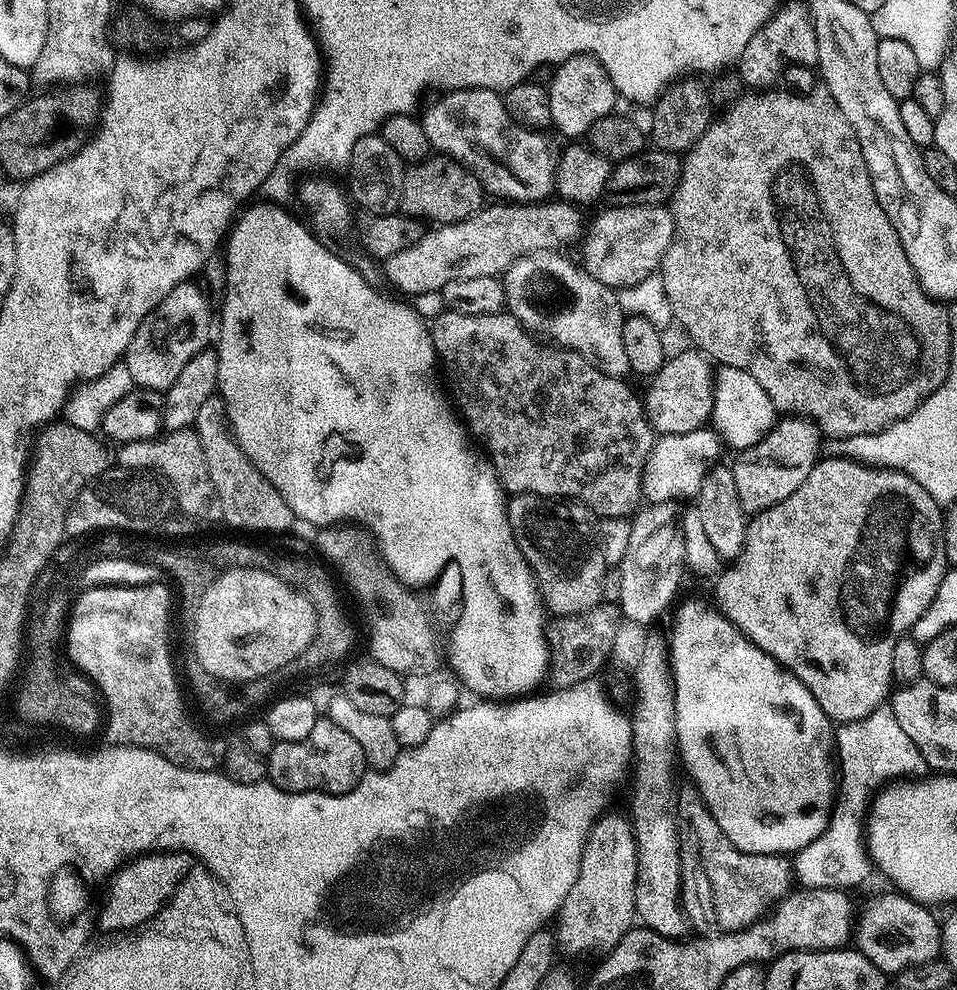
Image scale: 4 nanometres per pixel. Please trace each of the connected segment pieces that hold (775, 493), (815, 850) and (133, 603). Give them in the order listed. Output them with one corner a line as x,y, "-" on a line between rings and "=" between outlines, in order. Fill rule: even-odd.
784,418
775,429
759,440
754,446
743,449
730,467
734,474
734,486
738,489
738,502
742,502
745,514
764,512
770,506
778,506
802,482
806,474
814,470
816,461
821,459
820,440
822,433
811,421
803,418
=
840,802
833,807
832,816
828,819
828,825
824,828
824,832
822,834
818,834
818,838
814,838
814,842
810,842
806,846
799,848
791,857
790,863
792,865
792,875
795,883
799,885
800,888
839,888
841,890
853,890
852,888
858,887
859,884
867,878
868,868
870,872
870,857
866,847
866,836
862,831
862,817
865,815
865,812
866,808
863,804
843,804
=
109,583
101,587
85,587
71,605
66,620
68,656
76,668
81,668
100,687
108,703
108,736
113,745
126,748
145,748
157,752
183,768
195,772
211,772
219,769
226,751
225,745
211,740
211,735
184,723
177,699
178,685
174,680
177,670
172,669
172,652
168,649
168,611
172,608
172,596
164,584

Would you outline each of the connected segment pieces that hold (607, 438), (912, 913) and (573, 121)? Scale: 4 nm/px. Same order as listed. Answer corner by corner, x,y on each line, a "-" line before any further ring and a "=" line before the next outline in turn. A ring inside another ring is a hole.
440,310
440,313
433,320
430,320
430,331
432,345
439,363
442,365
443,371
444,368
448,371
448,376
452,379
452,388
456,391
455,407
462,413
462,420
467,431
475,437
478,444
478,439
480,439
481,445
479,444
479,447
483,449
492,467
496,469
496,474
500,477
505,493
529,492
535,496
563,498
579,502
586,505
589,512
600,518
609,516
631,517
641,507
640,475
652,449
654,433
648,425
648,419
644,413
643,399
630,385
624,384
628,382
625,382
621,377
606,374
577,352
559,346
549,346
547,343
541,342
537,337
523,331
518,321
504,310
494,314
478,314
477,316
=
888,890
885,896
876,896
854,920
854,944
878,970
895,974
906,970
906,966
916,966
918,962
930,962
941,955
941,921
931,907
912,900
895,890
=
572,56
553,71
552,82
547,85
550,98
552,128
568,138
580,138
588,133
594,122
610,115
616,108
618,93
610,82
608,72
594,56

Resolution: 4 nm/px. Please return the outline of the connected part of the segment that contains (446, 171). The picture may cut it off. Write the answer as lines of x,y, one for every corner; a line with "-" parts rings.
433,154
421,164
411,165
405,171
400,203
400,212
405,216
413,216
415,220
432,226
453,224
469,220
475,212
485,207
485,204
486,193
480,185
480,179
472,172
467,172
458,161
449,156

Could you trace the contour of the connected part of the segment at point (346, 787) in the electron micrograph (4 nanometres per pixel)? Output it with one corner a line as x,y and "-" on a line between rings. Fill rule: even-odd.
327,718
317,719
314,730
306,739
299,740
293,744
276,742
272,752
266,757
266,776
276,787
281,788
283,792
326,792
329,796
341,796
344,792
350,792
353,788
360,785
360,779
366,775
366,765
362,746
342,730
333,720

